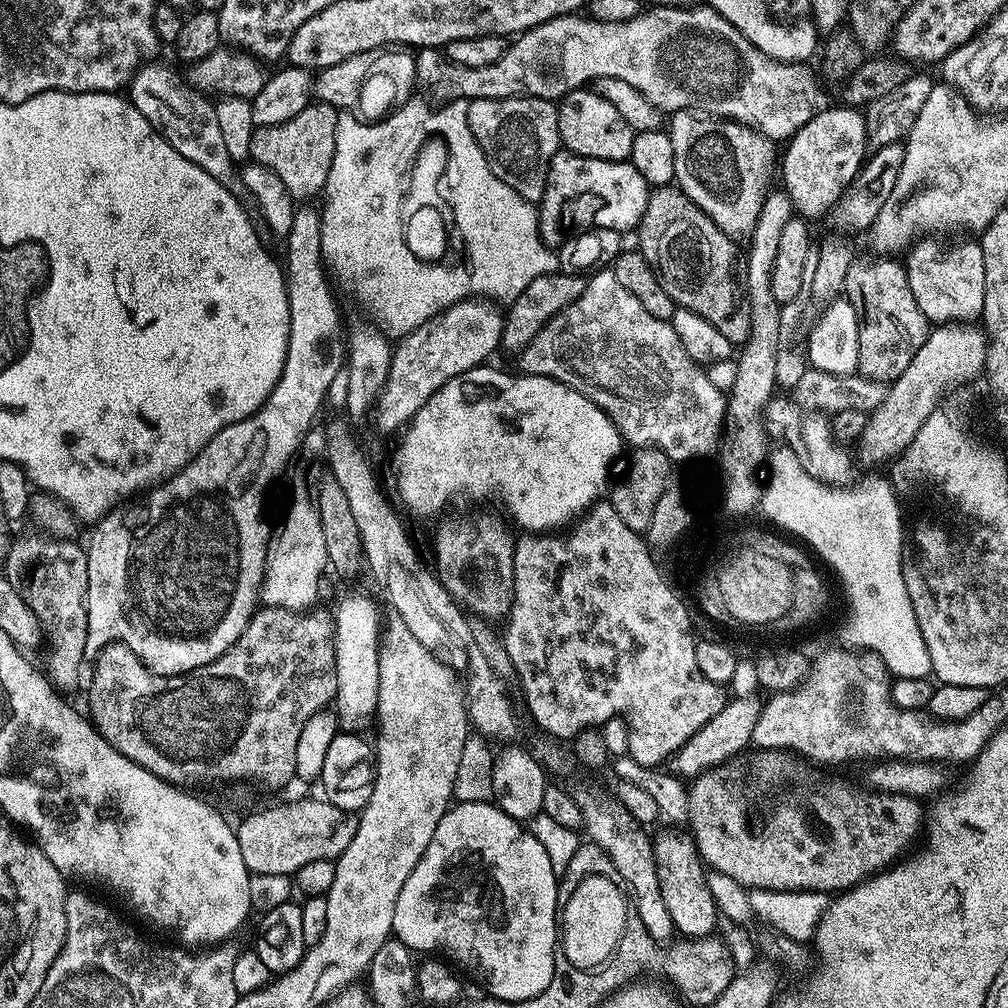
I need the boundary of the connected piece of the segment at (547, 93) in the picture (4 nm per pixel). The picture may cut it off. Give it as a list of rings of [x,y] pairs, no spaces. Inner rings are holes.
[[[662,4],[624,23],[600,23],[580,14],[556,16],[535,29],[536,86],[538,98],[543,100],[558,102],[590,81],[596,82],[602,77],[618,78],[638,89],[660,111],[671,114],[678,109],[695,108],[709,115],[736,120],[774,142],[791,139],[823,105],[820,86],[810,78],[809,63],[770,58],[726,18],[702,4],[690,9]]]

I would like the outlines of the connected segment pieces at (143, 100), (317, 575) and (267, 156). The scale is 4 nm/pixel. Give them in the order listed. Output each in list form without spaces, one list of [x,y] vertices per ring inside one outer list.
[[[145,62],[136,69],[130,81],[130,99],[132,104],[150,122],[150,126],[162,137],[182,158],[194,162],[206,174],[213,176],[218,183],[224,185],[233,196],[240,198],[245,195],[244,183],[240,175],[233,170],[234,162],[222,139],[222,130],[218,126],[218,114],[215,103],[207,100],[201,89],[188,83],[172,68],[157,62]]]
[[[300,478],[292,488],[292,509],[288,512],[286,524],[288,535],[298,535],[299,550],[284,552],[280,558],[269,557],[264,567],[264,580],[260,583],[259,603],[303,613],[316,604],[314,602],[316,595],[320,592],[320,579],[324,576],[324,568],[326,570],[329,567],[322,522],[319,520],[319,510],[316,508],[313,489],[307,479]]]
[[[310,102],[290,122],[278,122],[278,126],[256,128],[250,138],[250,157],[255,163],[266,166],[278,178],[282,178],[282,186],[291,194],[293,201],[308,202],[311,196],[319,197],[324,190],[324,183],[330,174],[330,166],[334,162],[334,146],[338,130],[338,110],[329,104]]]

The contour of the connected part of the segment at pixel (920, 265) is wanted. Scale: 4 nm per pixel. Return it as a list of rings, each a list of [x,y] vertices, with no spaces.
[[[928,234],[917,239],[906,252],[906,271],[914,302],[918,302],[918,310],[922,310],[924,317],[936,326],[975,321],[984,311],[986,290],[980,241],[976,238],[935,240],[934,237]]]

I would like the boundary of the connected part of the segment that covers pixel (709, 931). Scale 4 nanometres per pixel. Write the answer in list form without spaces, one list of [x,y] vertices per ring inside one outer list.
[[[664,830],[655,833],[654,847],[656,865],[658,866],[658,886],[662,886],[662,902],[666,902],[666,910],[670,914],[670,922],[674,922],[679,935],[689,936],[693,942],[711,937],[717,931],[718,911],[714,896],[707,888],[706,872],[698,859],[696,841],[691,835],[680,830]]]

